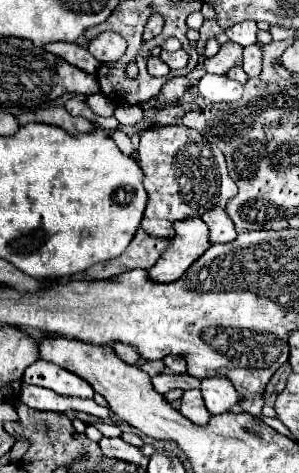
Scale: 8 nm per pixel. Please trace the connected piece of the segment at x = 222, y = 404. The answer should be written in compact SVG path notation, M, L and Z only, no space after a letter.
M222 376L202 378L200 390L202 390L204 402L206 402L206 408L210 414L228 412L238 402L238 396L236 396L232 382L228 378L222 378Z

